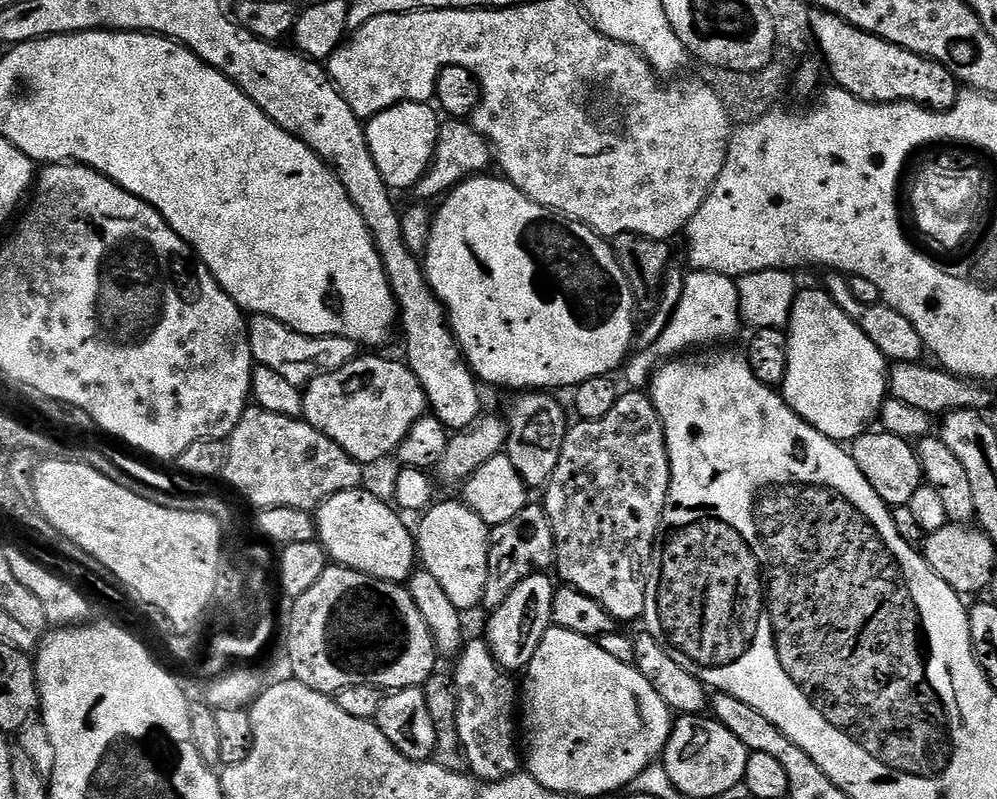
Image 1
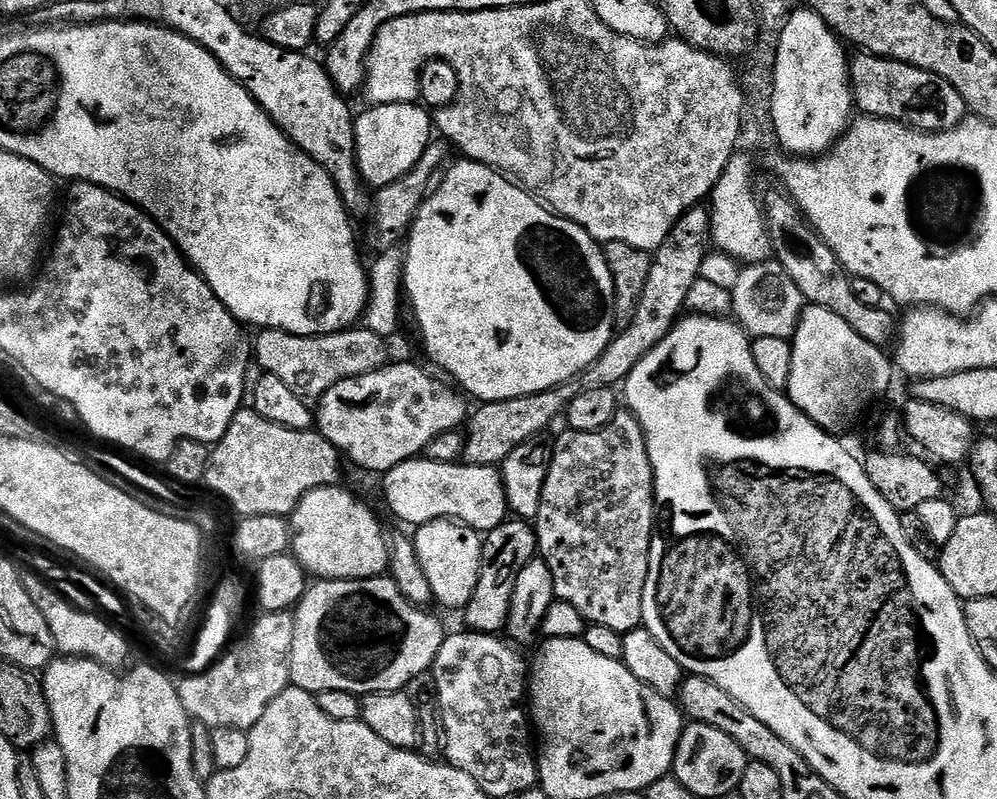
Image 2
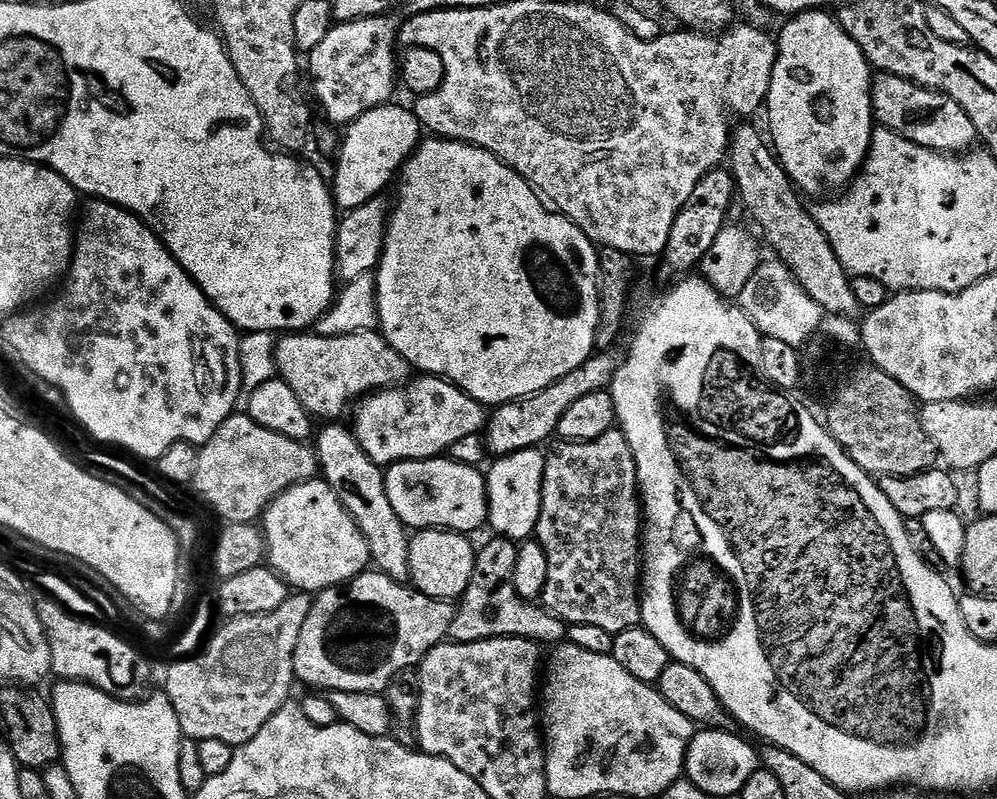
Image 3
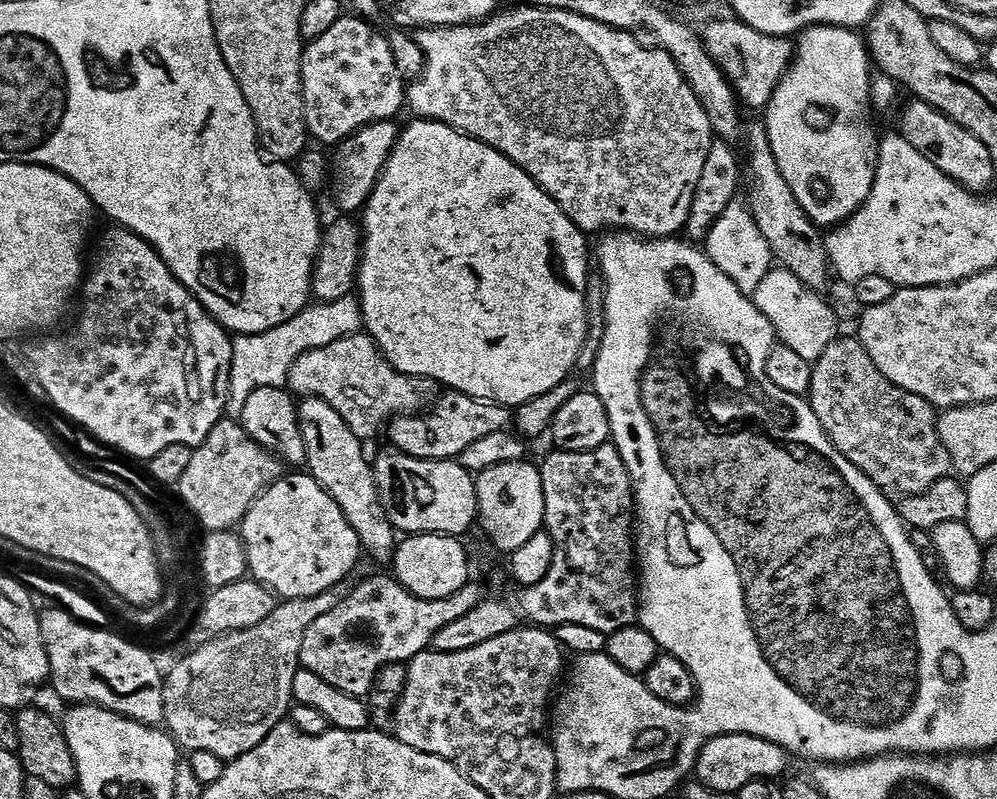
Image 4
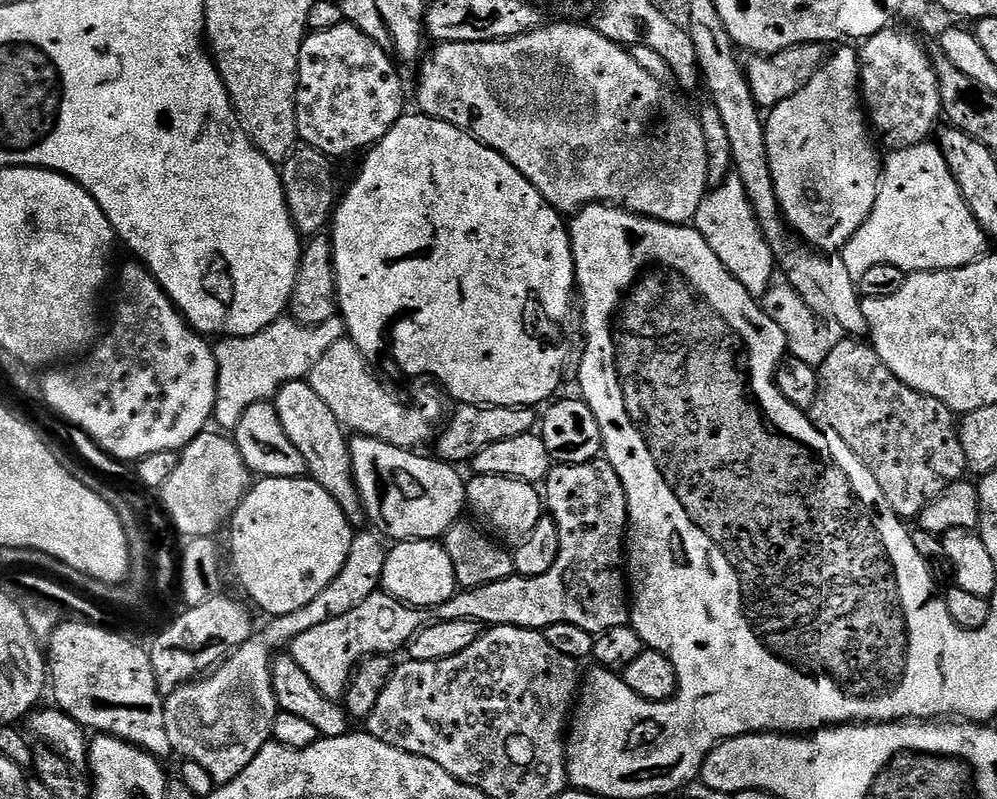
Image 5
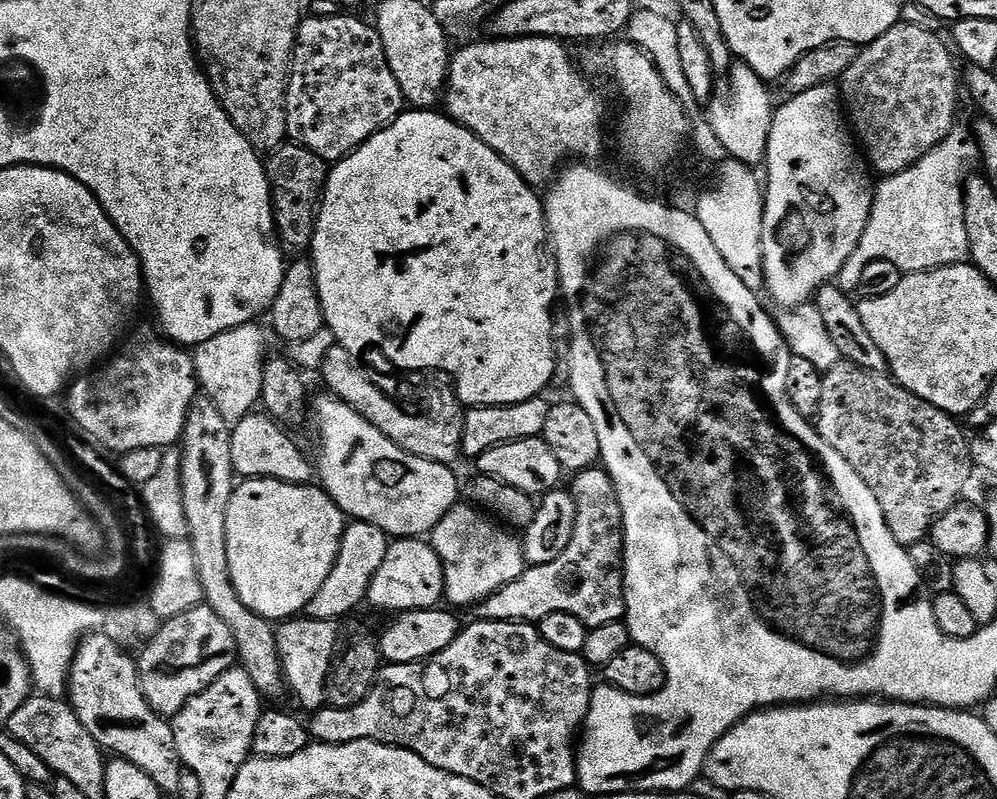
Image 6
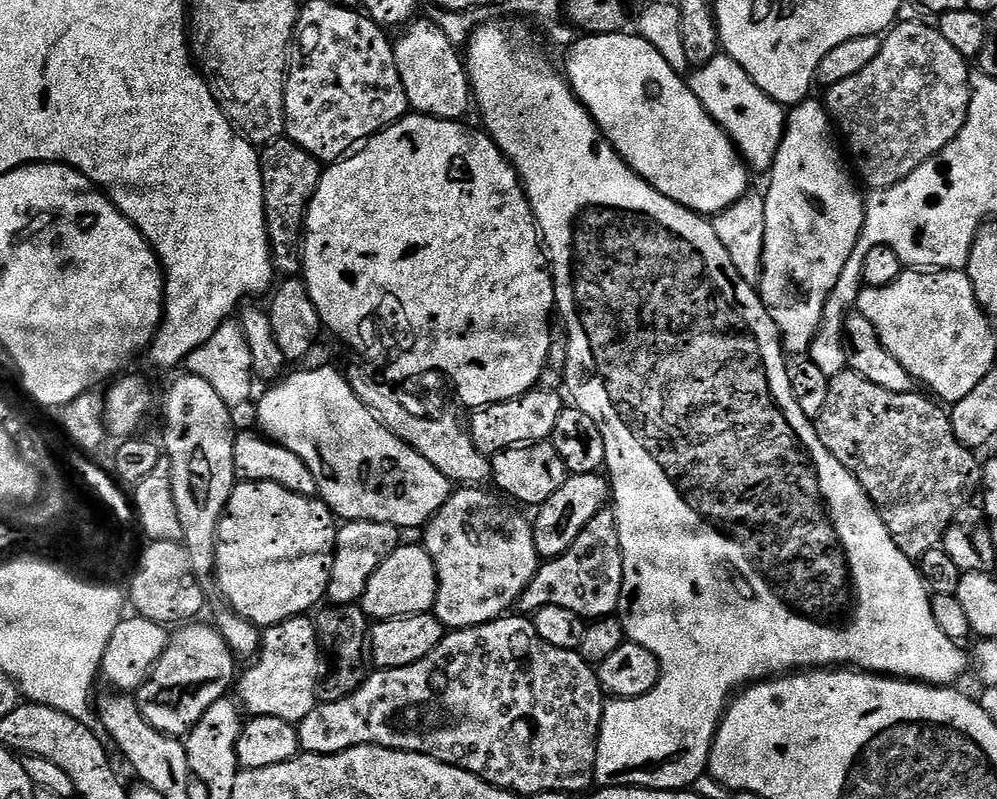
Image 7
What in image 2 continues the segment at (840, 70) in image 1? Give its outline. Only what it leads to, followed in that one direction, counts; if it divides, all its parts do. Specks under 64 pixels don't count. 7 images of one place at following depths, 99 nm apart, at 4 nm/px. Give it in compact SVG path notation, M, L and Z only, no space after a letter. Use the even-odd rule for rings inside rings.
M860 50L855 54L857 56L853 55L850 60L852 98L863 115L896 120L917 132L949 132L965 120L966 105L962 94L958 94L946 78L938 78L938 74L930 74L930 70L906 62L875 56L872 52Z

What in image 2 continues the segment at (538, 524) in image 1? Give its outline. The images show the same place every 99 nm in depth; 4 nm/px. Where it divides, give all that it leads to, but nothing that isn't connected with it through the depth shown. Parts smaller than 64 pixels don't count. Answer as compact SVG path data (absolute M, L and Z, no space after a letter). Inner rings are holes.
M509 518L483 537L482 562L478 586L474 590L474 598L462 609L462 616L473 632L500 634L507 629L512 588L516 584L516 575L528 563L538 556L538 533L529 521Z

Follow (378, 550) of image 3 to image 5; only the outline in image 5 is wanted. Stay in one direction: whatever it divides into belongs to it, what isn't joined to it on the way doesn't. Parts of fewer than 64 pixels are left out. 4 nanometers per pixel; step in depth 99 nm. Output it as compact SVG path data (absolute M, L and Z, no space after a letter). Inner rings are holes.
M307 379L287 381L275 395L274 403L286 434L290 434L290 442L294 442L294 446L302 450L302 458L306 458L307 475L317 480L334 498L334 502L342 506L349 524L360 526L366 520L366 509L364 499L356 488L356 475L352 472L352 445L344 425L334 418L334 410L318 398Z

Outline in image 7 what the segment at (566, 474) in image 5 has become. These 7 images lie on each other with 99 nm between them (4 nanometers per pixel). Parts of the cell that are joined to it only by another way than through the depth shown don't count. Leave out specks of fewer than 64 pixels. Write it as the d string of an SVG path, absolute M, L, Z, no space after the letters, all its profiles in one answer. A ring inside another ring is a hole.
M605 506L601 512L596 514L590 522L586 522L586 530L582 530L582 534L578 534L578 538L574 542L574 546L570 550L563 552L561 556L556 556L552 560L544 560L540 565L540 569L534 574L534 578L530 582L530 586L521 594L518 601L518 608L521 613L534 614L538 610L542 610L546 606L562 606L566 610L574 610L574 614L584 617L585 621L591 622L600 620L604 616L611 616L617 610L616 607L621 607L622 597L624 594L624 551L622 550L622 542L618 538L618 522L616 521L616 513L611 507Z

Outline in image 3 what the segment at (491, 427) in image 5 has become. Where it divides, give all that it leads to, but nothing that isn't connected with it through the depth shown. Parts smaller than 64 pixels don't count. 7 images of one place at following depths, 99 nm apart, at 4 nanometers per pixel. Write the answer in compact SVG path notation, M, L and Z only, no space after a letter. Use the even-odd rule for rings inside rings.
M420 374L409 379L403 387L384 388L365 396L351 413L350 431L374 463L391 466L401 464L403 460L443 457L454 442L481 435L489 415L485 405L473 396L467 396L457 384L451 384L443 376Z

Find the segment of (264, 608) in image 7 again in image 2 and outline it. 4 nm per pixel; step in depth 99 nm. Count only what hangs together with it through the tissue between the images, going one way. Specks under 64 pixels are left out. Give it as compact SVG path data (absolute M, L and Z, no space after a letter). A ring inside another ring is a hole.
M344 486L310 490L310 494L306 494L292 512L290 527L291 555L295 556L309 577L322 580L369 580L387 573L389 537L384 537L384 528L380 525L379 518L354 493L347 492Z

